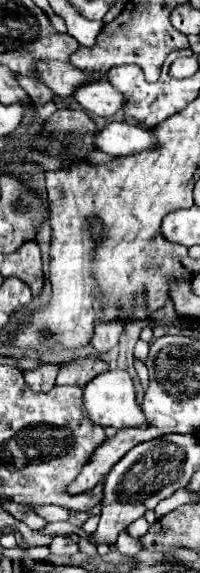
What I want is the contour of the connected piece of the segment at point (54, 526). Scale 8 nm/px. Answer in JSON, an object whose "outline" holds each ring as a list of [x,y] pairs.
{"outline":[[[64,521],[48,523],[43,529],[39,530],[39,532],[44,535],[70,535],[72,533],[75,533],[78,536],[83,536],[83,538],[87,538],[87,534],[85,534],[85,531],[81,527],[72,525],[71,523]]]}

